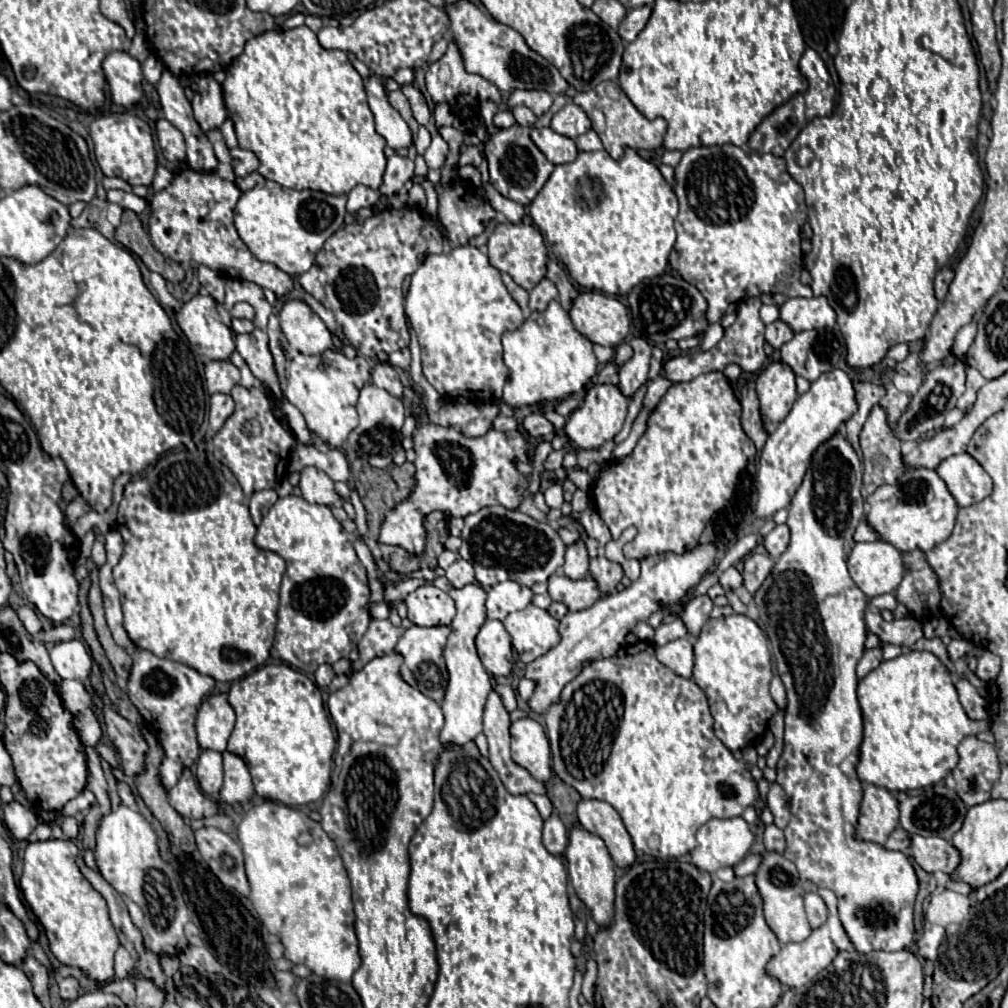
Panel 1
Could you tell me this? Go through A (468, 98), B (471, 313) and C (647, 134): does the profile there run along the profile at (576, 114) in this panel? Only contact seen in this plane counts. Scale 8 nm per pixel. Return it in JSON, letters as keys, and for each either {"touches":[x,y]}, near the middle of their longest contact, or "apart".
{"A":"apart","B":"apart","C":{"touches":[584,112]}}

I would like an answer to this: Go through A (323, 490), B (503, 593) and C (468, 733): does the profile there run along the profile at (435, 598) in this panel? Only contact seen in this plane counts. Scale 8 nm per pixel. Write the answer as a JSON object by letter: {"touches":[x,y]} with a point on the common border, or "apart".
{"A":"apart","B":"apart","C":{"touches":[450,596]}}

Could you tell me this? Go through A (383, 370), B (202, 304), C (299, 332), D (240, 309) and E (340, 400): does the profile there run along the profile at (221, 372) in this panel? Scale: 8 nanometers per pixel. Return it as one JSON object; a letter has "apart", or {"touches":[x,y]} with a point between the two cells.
{"A":"apart","B":{"touches":[211,360]},"C":"apart","D":"apart","E":"apart"}

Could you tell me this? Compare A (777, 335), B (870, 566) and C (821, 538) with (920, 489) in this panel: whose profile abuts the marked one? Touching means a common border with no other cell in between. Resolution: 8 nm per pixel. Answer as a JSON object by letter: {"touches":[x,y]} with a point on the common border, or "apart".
{"A":"apart","B":{"touches":[892,544]},"C":{"touches":[866,505]}}

